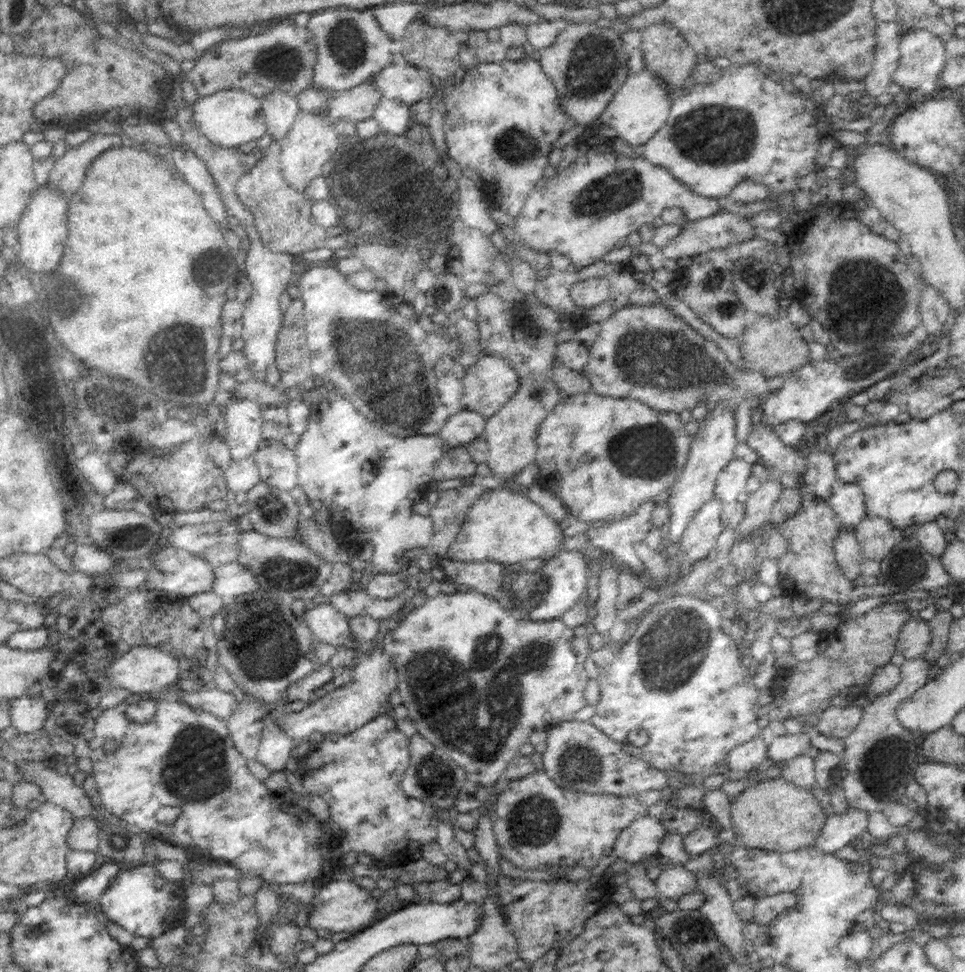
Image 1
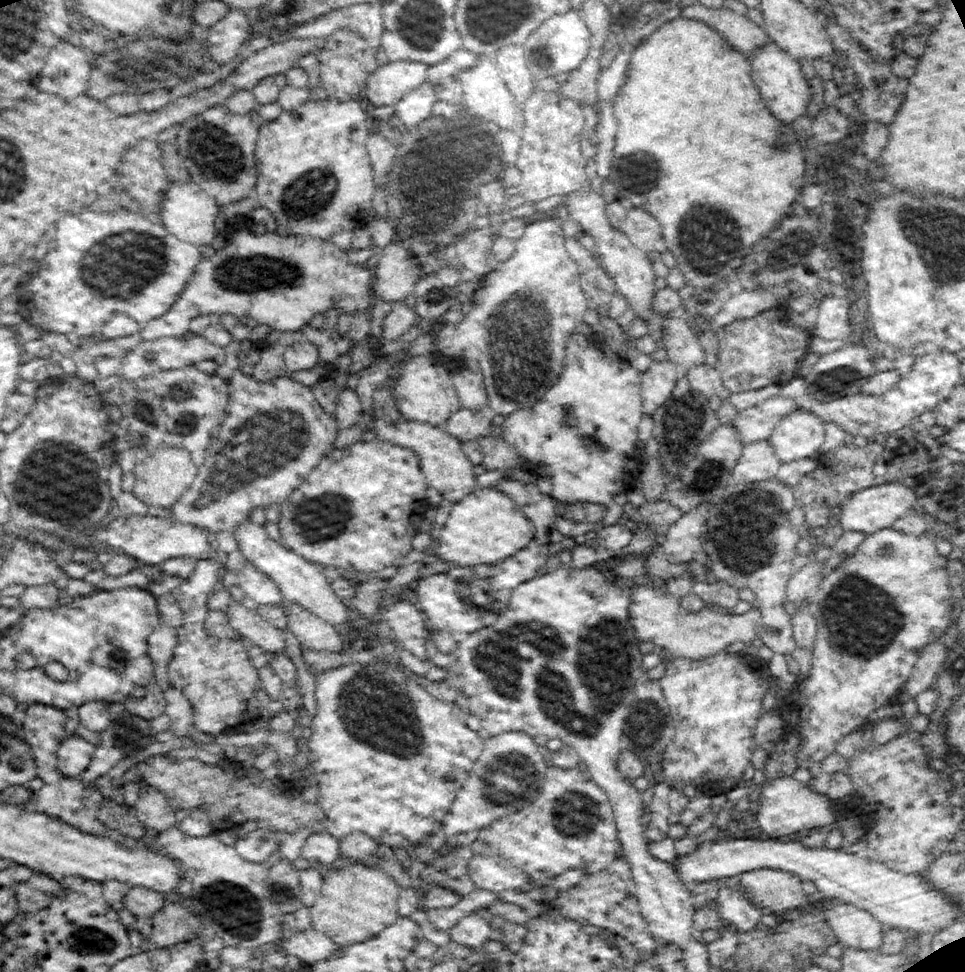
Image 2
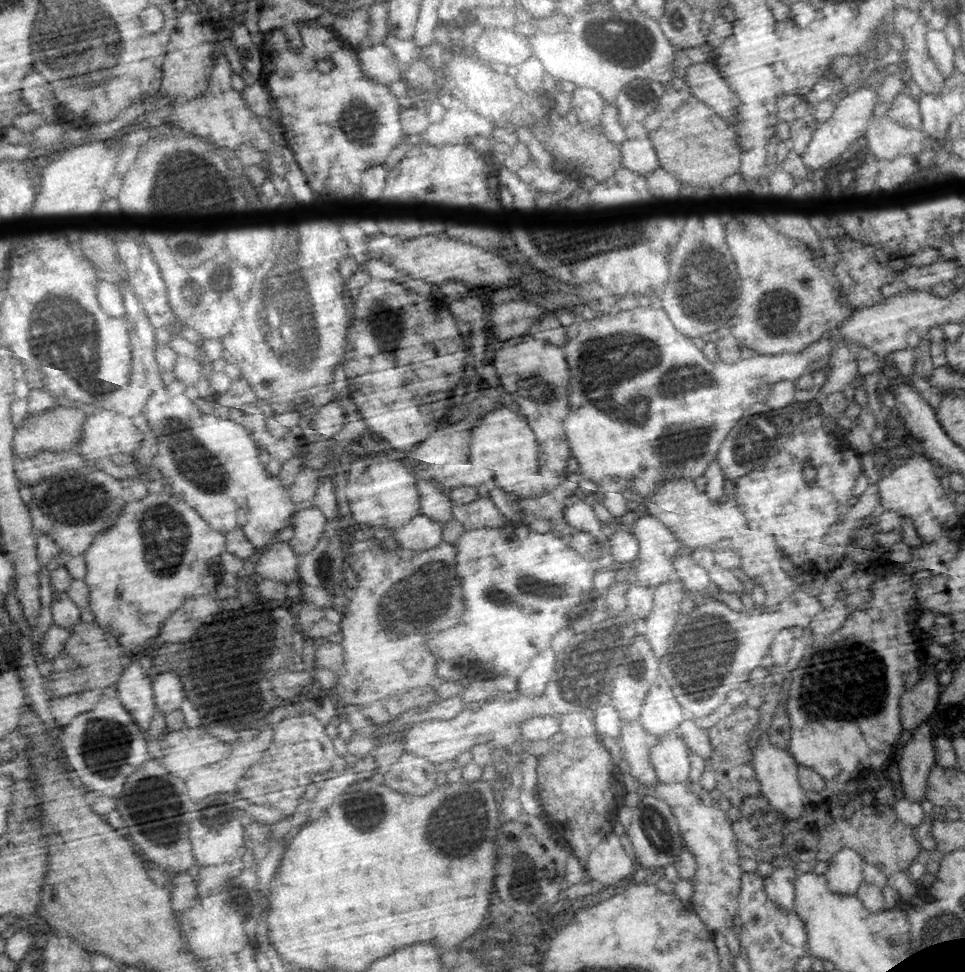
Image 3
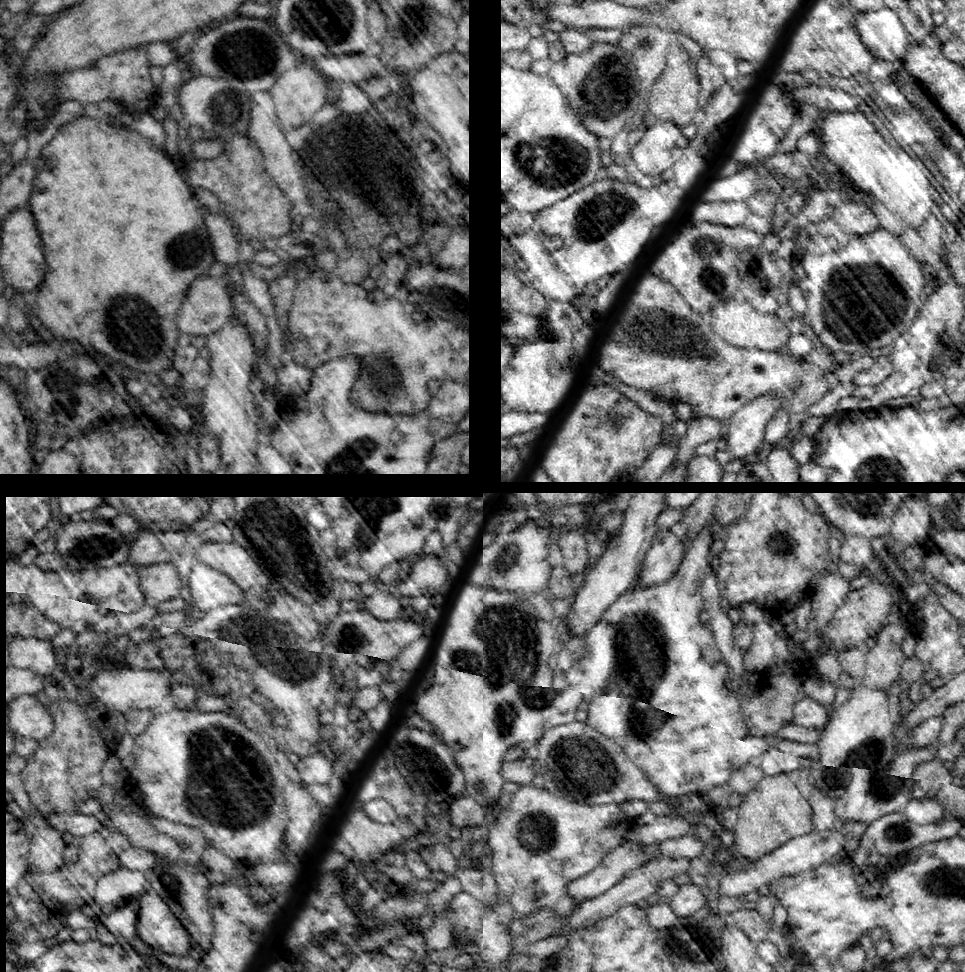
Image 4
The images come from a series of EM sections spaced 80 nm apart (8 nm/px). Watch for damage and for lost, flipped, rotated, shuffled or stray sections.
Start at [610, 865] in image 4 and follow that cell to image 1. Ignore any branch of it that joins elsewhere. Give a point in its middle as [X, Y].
[642, 839]

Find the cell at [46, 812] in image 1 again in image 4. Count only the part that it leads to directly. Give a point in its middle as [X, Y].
[64, 890]

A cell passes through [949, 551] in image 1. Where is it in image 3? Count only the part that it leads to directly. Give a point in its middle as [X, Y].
[403, 12]

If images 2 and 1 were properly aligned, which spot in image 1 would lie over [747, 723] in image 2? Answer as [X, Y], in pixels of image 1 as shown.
[339, 812]

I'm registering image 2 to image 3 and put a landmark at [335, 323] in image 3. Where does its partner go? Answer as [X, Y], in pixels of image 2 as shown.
[289, 478]

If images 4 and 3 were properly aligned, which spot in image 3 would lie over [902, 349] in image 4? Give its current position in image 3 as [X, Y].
[226, 144]

